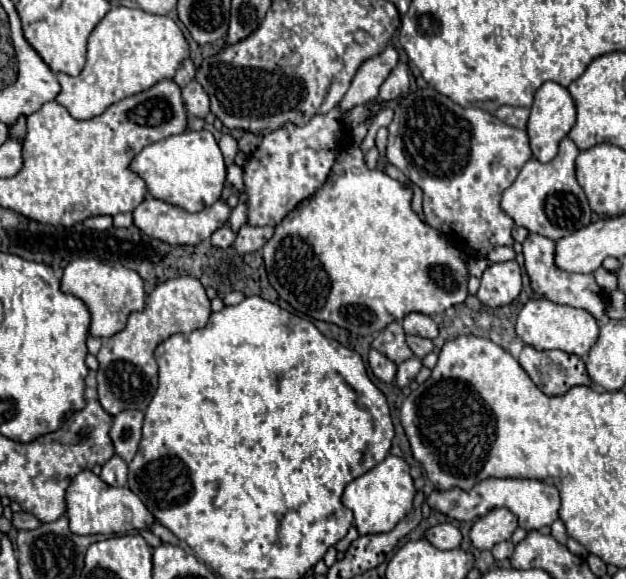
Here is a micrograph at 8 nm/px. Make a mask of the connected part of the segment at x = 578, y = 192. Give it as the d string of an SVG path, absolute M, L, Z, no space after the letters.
M564 138L554 160L542 164L536 158L532 158L522 166L518 178L512 182L510 188L504 190L500 202L502 210L516 222L516 226L524 226L528 232L542 234L550 240L558 240L590 224L592 210L574 174L576 156L576 144L570 138Z

